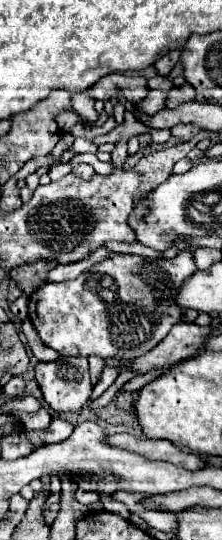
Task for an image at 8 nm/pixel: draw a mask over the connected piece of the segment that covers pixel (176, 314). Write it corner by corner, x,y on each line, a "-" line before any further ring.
192,249
178,251
174,259
116,253
72,281
44,283
30,295
30,321
44,345
66,357
140,357
154,349
168,335
172,325
182,321
184,309
176,303
176,295
182,289
182,283
196,271
192,255

